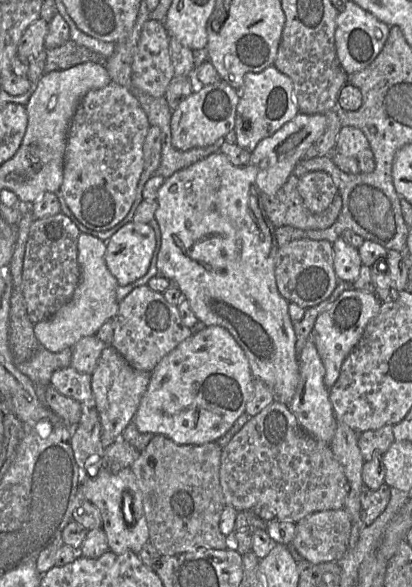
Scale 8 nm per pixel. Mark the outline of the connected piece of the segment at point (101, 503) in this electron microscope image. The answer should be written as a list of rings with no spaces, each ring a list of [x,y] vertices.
[[[103,467],[94,478],[82,478],[80,490],[100,513],[109,551],[115,554],[132,551],[138,554],[149,541],[149,529],[143,509],[142,492],[131,467],[124,468],[116,474]]]

